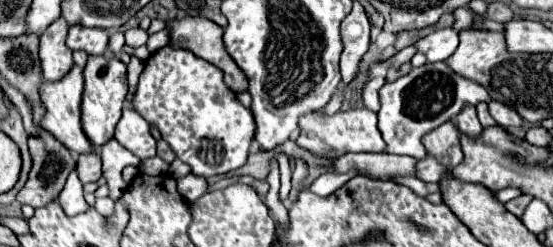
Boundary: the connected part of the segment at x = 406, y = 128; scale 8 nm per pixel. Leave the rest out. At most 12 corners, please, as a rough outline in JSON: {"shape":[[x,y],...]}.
{"shape":[[445,63],[385,83],[379,131],[385,153],[413,157],[415,177],[447,169],[421,137],[490,100]]}

